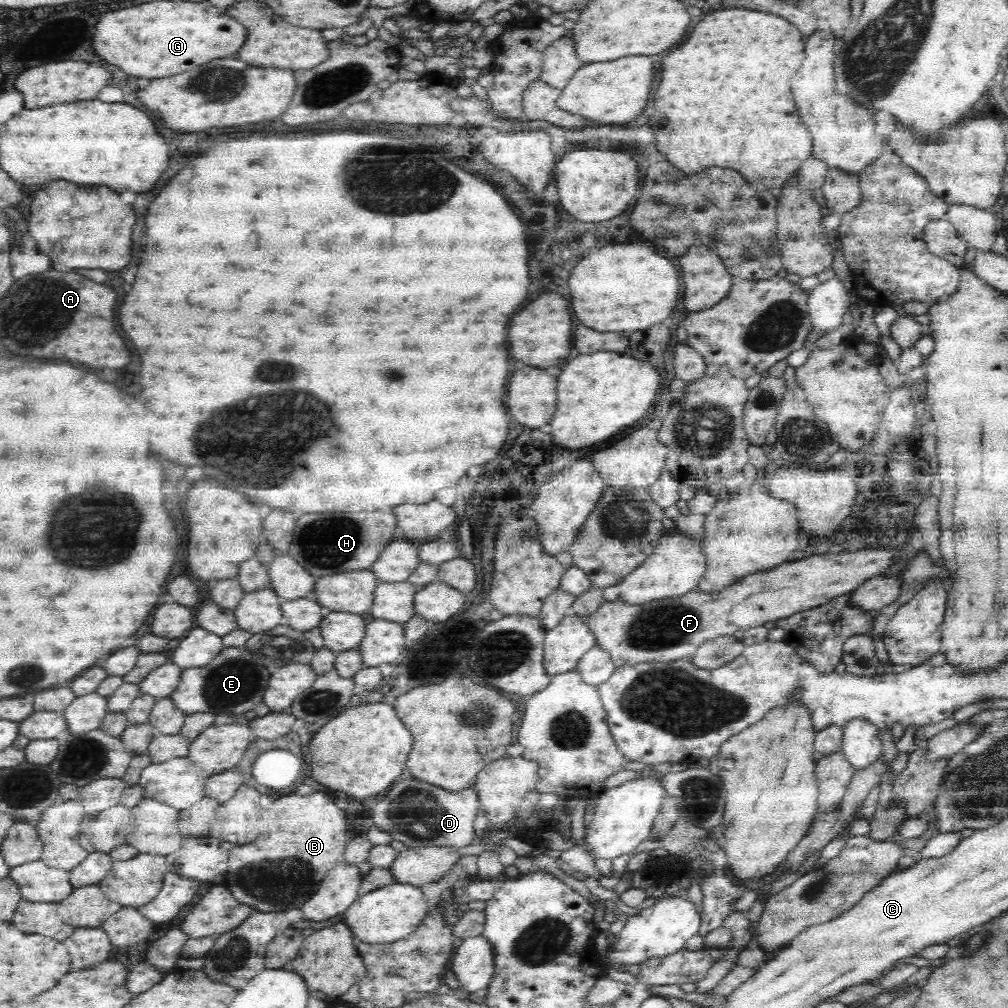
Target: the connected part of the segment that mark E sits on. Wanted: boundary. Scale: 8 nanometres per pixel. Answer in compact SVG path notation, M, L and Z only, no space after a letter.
M245 645L226 646L204 666L182 669L178 684L168 698L187 714L211 712L214 715L228 713L231 716L246 716L248 710L262 702L269 674L268 669L252 656Z

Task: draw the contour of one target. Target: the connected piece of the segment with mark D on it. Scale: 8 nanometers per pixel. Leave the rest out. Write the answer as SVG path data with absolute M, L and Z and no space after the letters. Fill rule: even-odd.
M406 778L396 782L388 794L376 802L372 810L372 820L379 829L390 833L392 838L400 841L408 849L452 845L466 847L472 845L476 830L474 820L478 818L481 808L479 794L474 786L466 786L462 790L446 790L442 786L430 784L420 778ZM402 796L412 796L402 806Z

